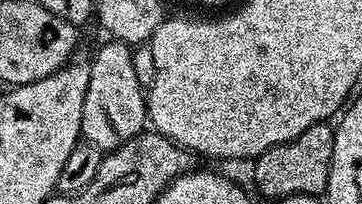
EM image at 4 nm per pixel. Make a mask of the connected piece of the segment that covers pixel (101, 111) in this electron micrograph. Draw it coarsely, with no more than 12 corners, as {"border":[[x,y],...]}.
{"border":[[108,40],[90,58],[83,141],[103,152],[146,126],[133,47]]}

